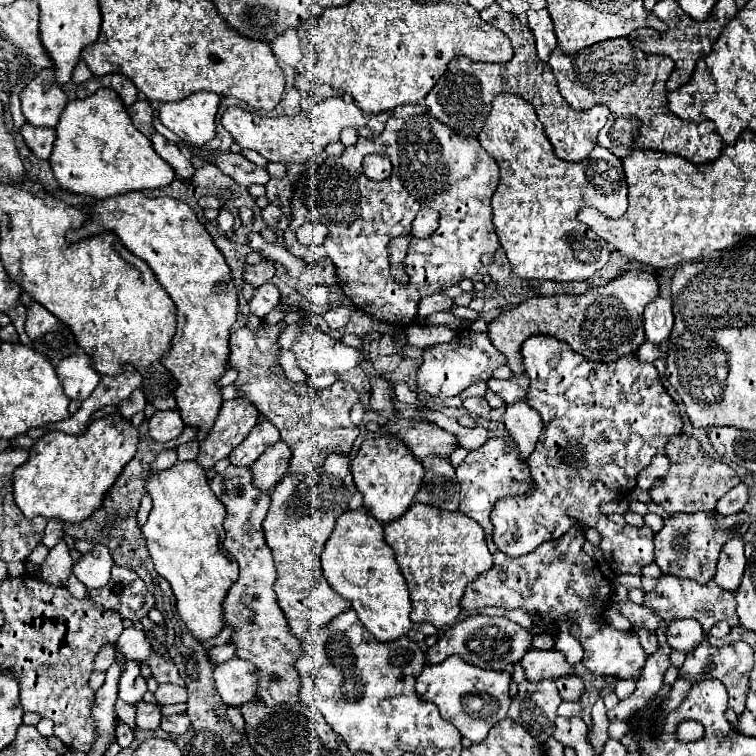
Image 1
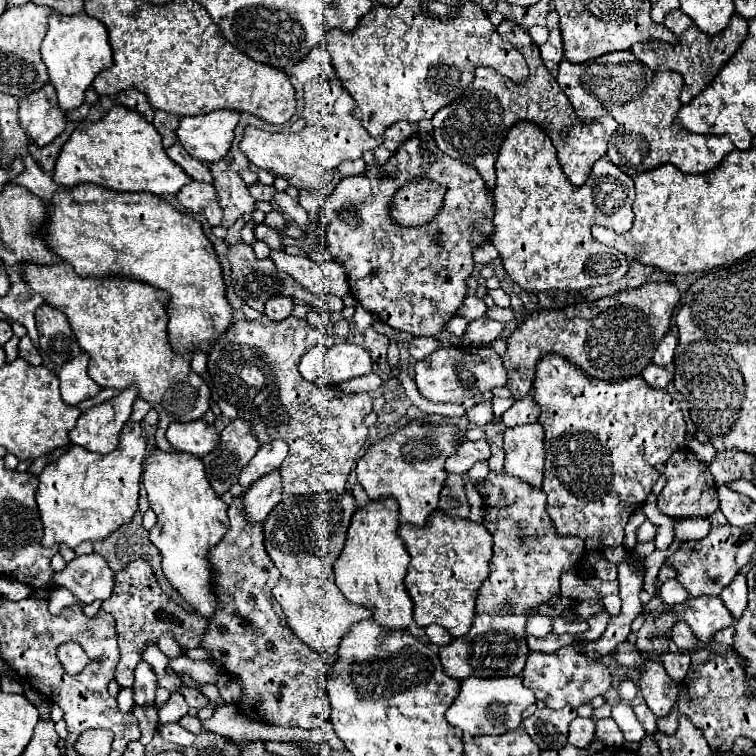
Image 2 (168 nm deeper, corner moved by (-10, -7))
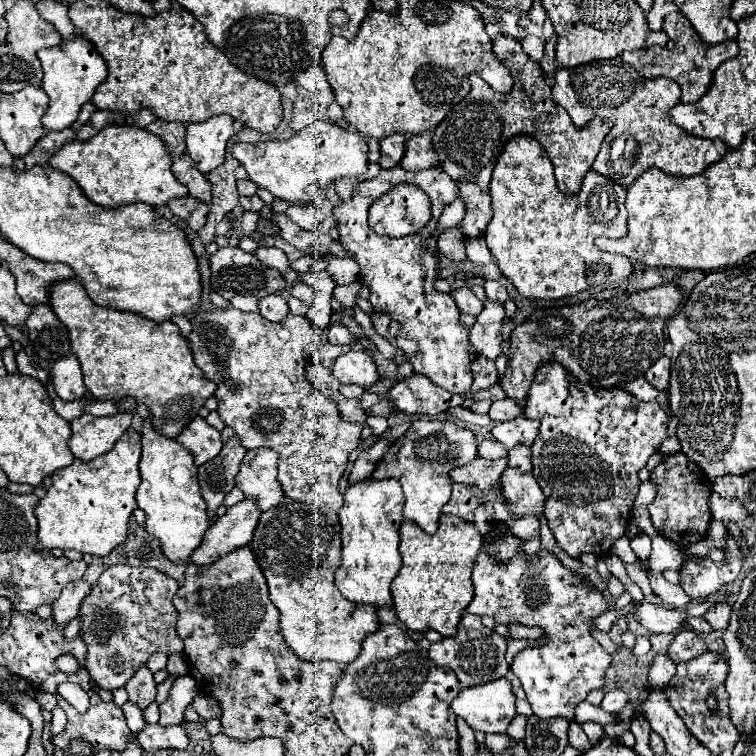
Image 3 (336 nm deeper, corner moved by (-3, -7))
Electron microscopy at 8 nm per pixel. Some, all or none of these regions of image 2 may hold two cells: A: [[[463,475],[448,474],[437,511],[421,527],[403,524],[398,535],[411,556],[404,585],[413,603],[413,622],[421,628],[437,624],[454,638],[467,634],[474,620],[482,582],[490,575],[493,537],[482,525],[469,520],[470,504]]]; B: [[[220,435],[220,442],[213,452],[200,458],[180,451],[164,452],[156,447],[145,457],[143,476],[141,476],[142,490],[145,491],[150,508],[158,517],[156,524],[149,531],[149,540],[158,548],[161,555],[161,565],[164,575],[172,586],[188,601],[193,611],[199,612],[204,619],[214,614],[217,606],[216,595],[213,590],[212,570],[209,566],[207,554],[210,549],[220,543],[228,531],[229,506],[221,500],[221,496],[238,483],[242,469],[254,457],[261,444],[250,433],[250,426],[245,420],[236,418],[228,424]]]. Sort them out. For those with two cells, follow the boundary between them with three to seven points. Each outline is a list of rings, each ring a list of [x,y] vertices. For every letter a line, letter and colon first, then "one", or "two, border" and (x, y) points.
A: two, border (437, 511), (452, 515), (467, 518)
B: two, border (201, 458), (205, 478), (211, 489), (219, 497)

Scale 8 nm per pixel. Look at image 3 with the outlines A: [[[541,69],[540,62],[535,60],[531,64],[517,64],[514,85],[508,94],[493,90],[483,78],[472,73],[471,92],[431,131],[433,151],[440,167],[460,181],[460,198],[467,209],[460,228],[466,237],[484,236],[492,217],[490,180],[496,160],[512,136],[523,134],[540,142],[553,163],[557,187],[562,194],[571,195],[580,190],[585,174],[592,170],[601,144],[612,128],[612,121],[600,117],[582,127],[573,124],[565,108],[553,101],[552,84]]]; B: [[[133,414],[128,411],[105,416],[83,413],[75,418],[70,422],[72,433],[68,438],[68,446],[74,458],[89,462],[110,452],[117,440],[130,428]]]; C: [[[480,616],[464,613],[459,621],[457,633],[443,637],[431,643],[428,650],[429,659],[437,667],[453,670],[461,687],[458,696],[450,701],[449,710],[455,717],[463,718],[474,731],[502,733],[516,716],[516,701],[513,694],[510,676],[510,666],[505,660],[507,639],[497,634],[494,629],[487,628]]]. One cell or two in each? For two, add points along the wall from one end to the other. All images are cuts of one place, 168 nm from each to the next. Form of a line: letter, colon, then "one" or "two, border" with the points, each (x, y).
A: two, border (460, 181), (472, 182), (488, 193)
B: one
C: two, border (508, 677), (503, 676), (484, 683), (461, 688)

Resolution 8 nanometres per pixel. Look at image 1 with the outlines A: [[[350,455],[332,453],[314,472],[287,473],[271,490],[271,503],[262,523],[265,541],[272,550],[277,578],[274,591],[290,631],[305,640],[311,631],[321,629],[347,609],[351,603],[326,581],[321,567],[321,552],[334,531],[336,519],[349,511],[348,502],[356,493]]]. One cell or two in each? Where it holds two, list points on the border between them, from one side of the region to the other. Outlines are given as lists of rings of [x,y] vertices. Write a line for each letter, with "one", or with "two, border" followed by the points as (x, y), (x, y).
A: one

